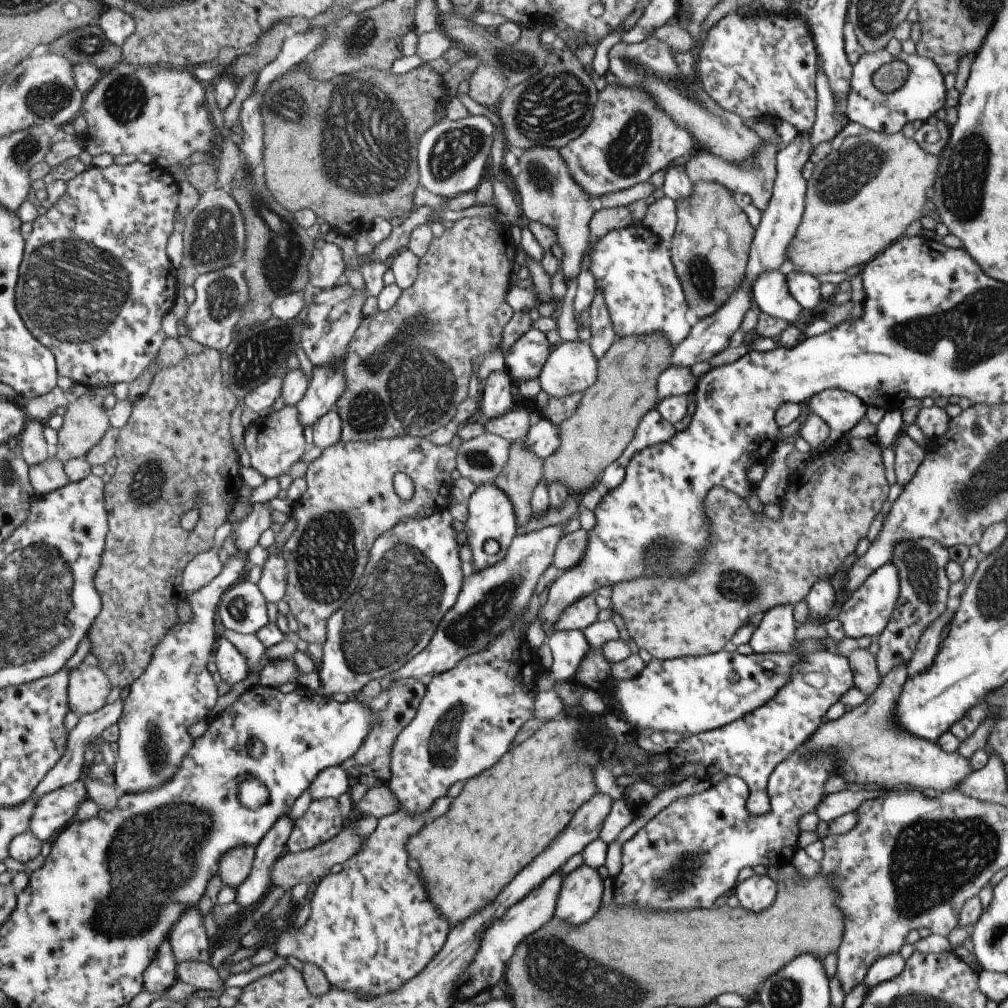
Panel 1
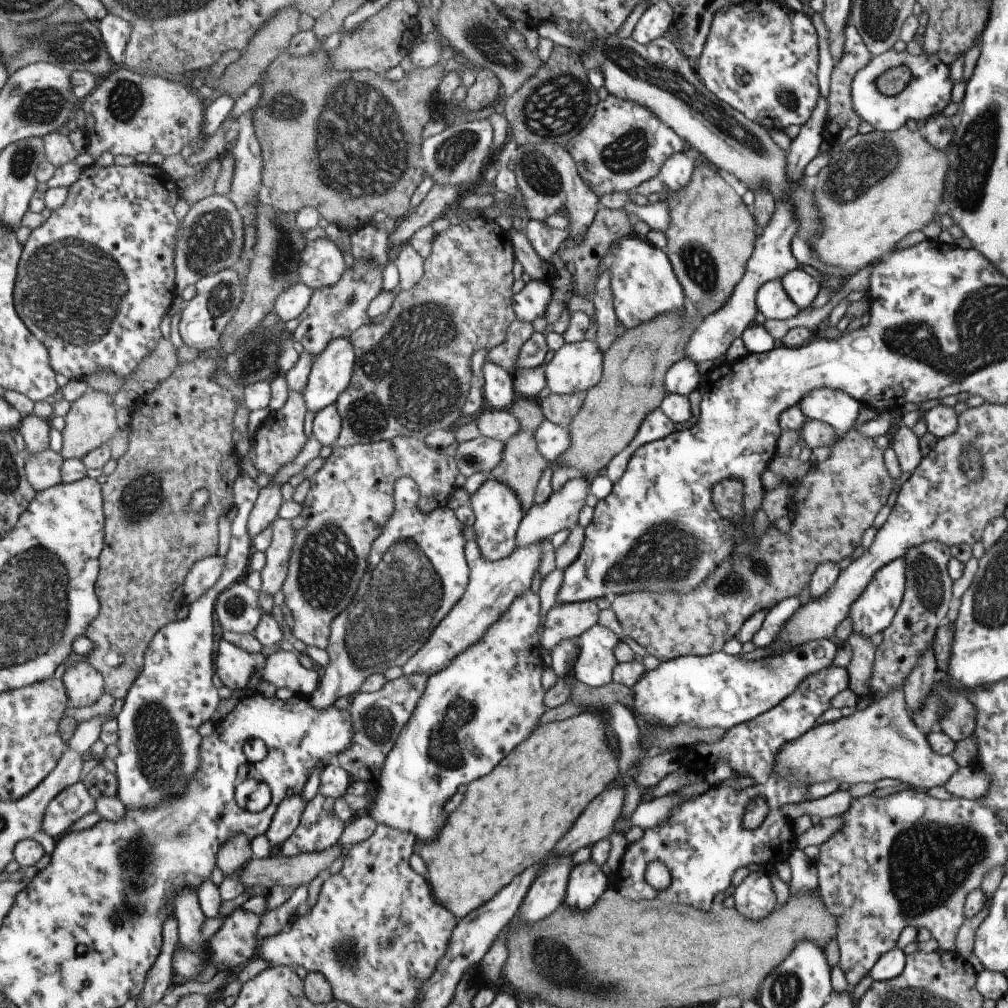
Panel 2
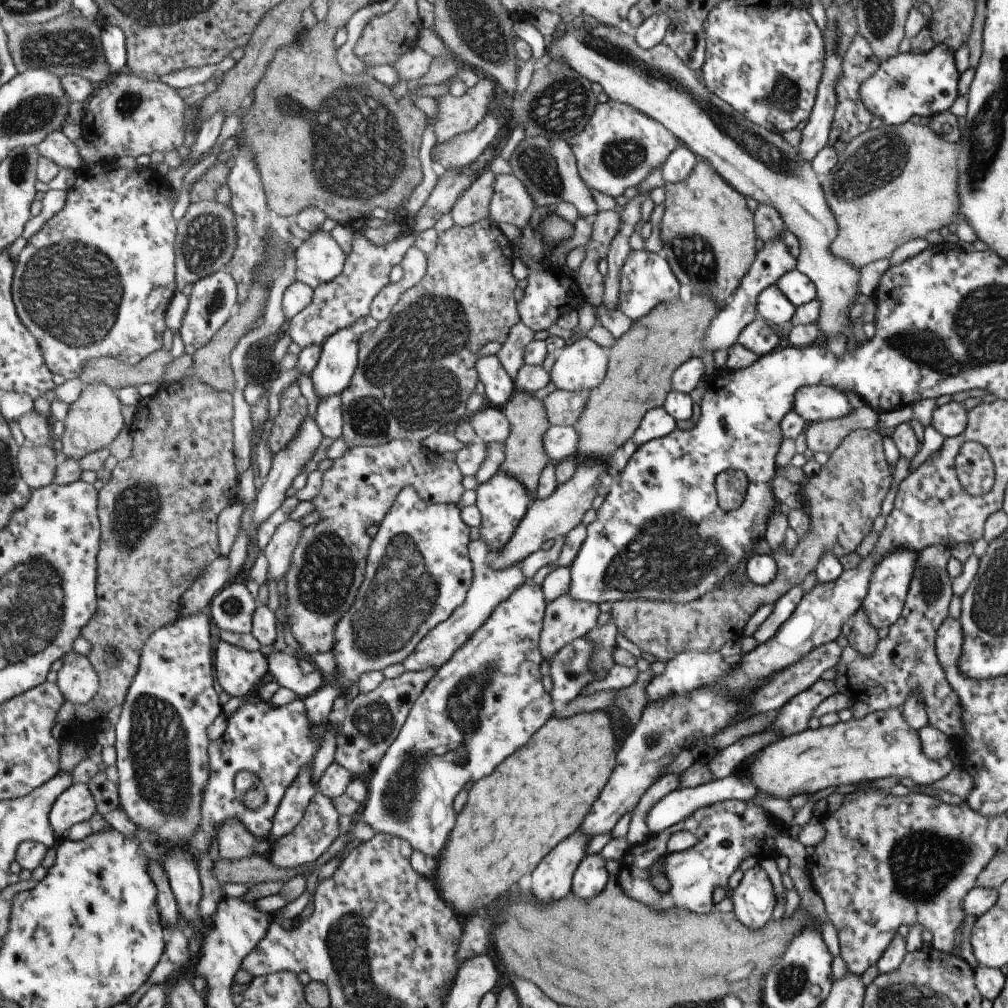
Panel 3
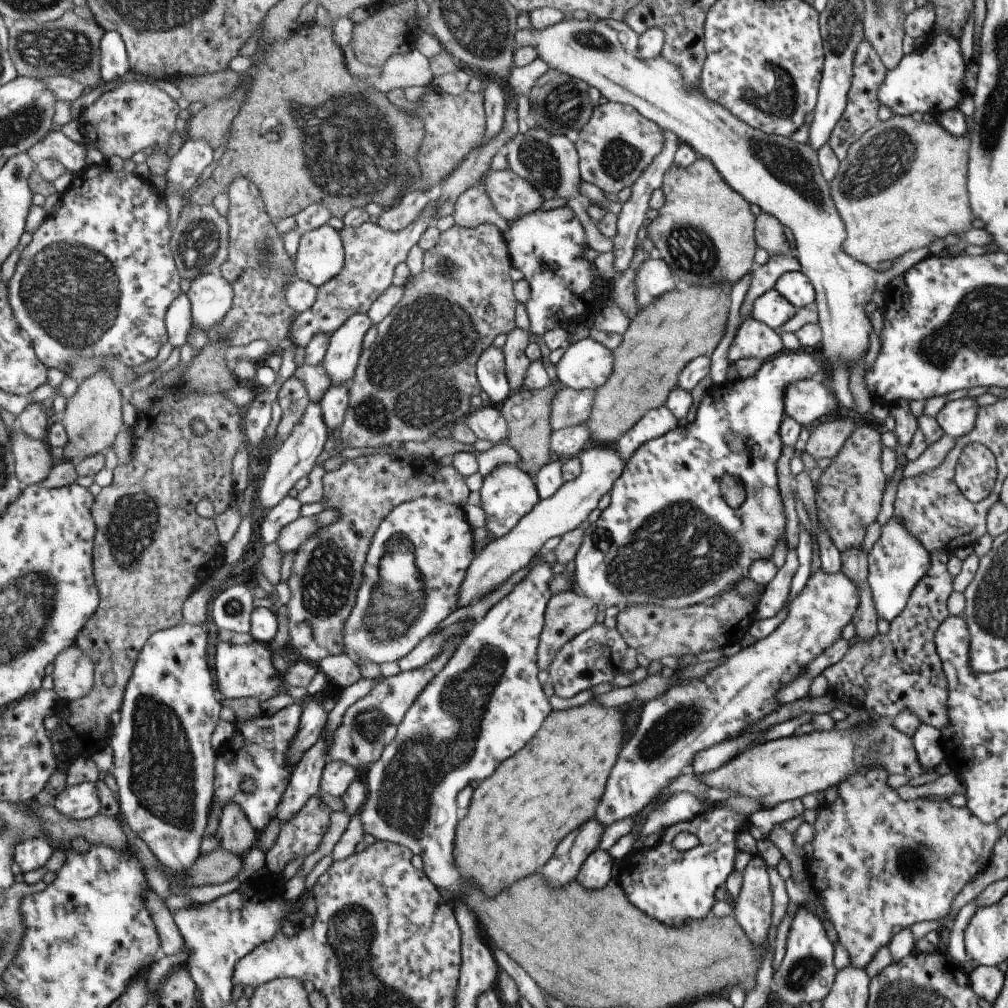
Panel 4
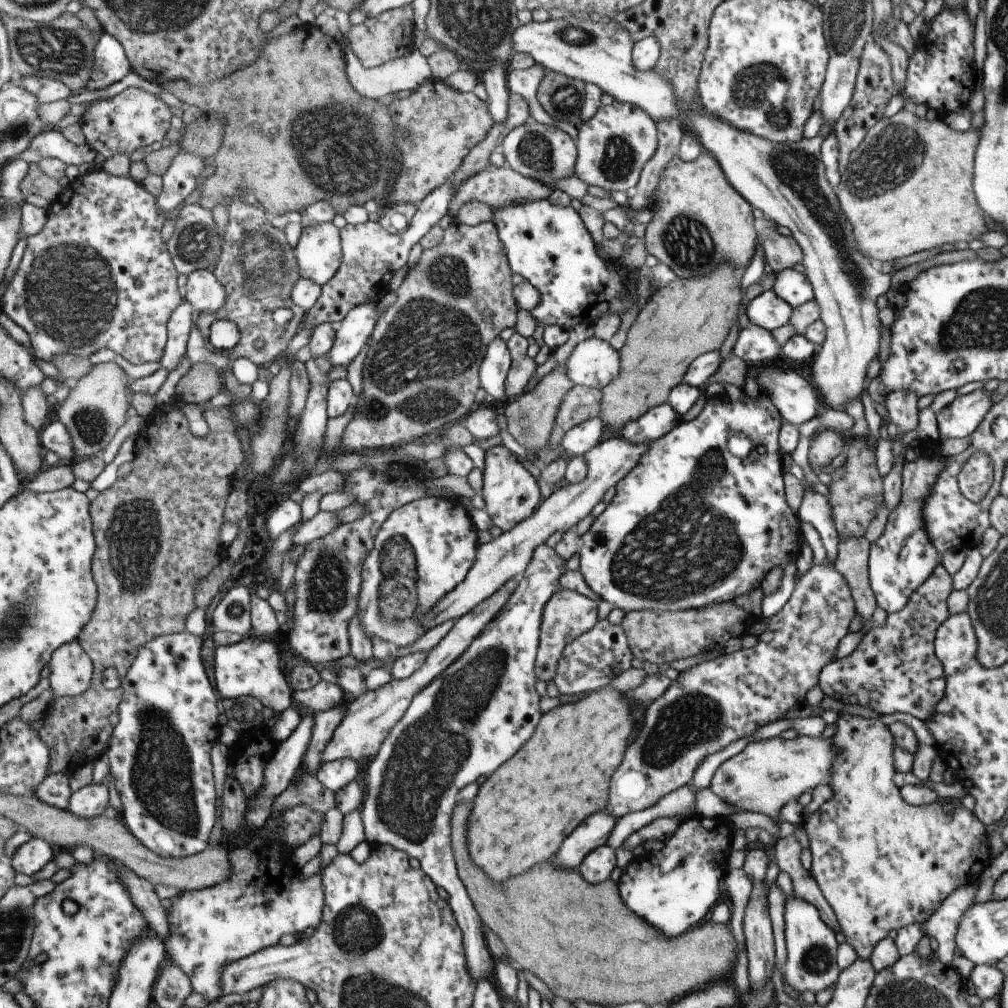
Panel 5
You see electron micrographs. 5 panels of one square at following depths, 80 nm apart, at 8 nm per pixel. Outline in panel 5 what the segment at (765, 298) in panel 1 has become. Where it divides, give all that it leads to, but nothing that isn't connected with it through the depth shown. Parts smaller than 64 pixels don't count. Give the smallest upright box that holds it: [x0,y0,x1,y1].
[745,289,792,331]

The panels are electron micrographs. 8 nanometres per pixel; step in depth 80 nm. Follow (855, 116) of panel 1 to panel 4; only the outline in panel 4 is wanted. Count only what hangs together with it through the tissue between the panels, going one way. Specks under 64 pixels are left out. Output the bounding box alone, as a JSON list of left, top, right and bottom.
[877,30,968,116]

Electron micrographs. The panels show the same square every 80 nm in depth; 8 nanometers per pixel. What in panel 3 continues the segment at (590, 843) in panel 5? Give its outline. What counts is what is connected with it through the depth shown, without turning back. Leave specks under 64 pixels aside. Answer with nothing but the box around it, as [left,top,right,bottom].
[533,830,591,905]

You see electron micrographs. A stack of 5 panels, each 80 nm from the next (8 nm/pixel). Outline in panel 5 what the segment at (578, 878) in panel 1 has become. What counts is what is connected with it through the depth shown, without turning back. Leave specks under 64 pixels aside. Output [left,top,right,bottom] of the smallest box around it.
[577,844,617,883]

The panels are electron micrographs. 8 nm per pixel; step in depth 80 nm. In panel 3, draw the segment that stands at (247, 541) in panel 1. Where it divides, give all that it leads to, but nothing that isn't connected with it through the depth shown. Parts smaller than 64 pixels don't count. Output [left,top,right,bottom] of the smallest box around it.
[251,415,326,530]

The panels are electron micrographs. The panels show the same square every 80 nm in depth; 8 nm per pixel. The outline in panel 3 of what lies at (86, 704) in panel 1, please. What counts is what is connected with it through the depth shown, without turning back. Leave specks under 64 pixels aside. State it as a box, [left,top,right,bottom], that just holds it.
[56,650,101,704]

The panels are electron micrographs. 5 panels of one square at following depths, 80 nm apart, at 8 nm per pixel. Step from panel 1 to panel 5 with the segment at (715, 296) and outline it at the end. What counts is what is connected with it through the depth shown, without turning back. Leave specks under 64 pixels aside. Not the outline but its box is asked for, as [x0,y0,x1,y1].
[644,151,758,278]

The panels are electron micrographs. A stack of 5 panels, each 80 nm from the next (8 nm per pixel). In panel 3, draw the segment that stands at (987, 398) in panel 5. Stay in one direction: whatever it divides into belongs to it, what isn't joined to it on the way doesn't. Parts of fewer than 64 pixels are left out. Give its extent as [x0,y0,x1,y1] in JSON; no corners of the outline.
[931,401,967,437]

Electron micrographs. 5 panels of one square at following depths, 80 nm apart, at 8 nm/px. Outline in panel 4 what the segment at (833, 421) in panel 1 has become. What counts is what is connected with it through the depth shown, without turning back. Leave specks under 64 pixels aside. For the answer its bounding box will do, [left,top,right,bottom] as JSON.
[782,379,842,426]

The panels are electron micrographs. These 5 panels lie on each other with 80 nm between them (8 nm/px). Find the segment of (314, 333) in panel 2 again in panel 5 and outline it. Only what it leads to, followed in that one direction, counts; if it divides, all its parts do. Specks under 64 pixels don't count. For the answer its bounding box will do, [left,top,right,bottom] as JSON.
[301,176,456,333]

